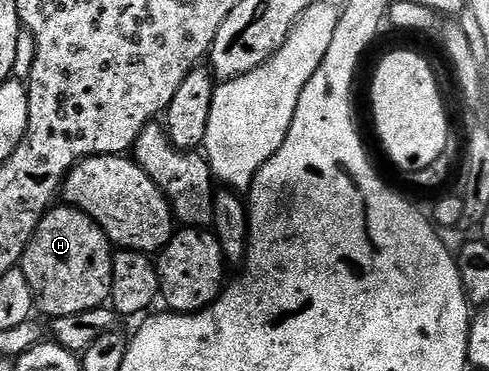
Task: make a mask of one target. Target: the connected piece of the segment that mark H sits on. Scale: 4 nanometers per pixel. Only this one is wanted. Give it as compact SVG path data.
M69 207L58 208L51 208L39 221L20 262L20 268L28 279L28 287L32 287L37 312L47 313L47 318L50 319L103 308L110 300L112 263L115 255L104 230L87 213Z

